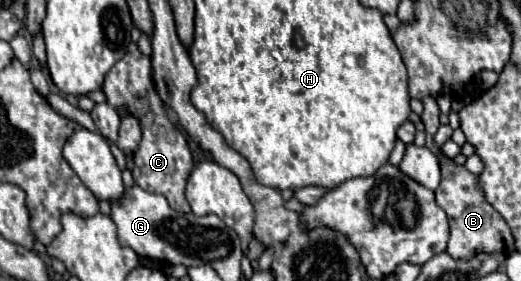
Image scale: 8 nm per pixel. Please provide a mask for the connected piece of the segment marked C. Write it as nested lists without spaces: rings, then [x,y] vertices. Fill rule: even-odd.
[[[135,44],[127,48],[127,54],[115,62],[115,66],[109,70],[103,92],[107,94],[107,102],[117,108],[117,112],[123,116],[123,106],[131,106],[131,112],[139,118],[143,138],[139,142],[139,148],[135,152],[135,168],[133,168],[133,180],[147,192],[163,194],[169,202],[169,206],[177,212],[191,212],[187,200],[185,200],[185,180],[193,168],[191,150],[187,146],[187,140],[179,130],[175,130],[173,122],[169,120],[165,106],[161,98],[157,96],[153,82],[151,82],[151,60],[139,52]],[[171,132],[175,132],[175,142],[169,138]]]

